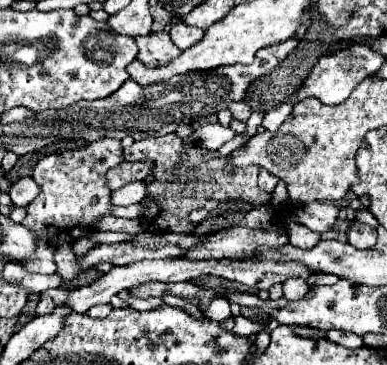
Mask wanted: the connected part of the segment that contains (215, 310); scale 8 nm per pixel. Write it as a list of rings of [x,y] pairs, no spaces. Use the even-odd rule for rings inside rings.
[[[218,296],[218,298],[216,298],[210,306],[206,306],[202,312],[204,312],[208,318],[212,318],[212,320],[226,320],[226,318],[232,316],[230,304],[228,304],[226,298],[222,298],[222,296]]]

